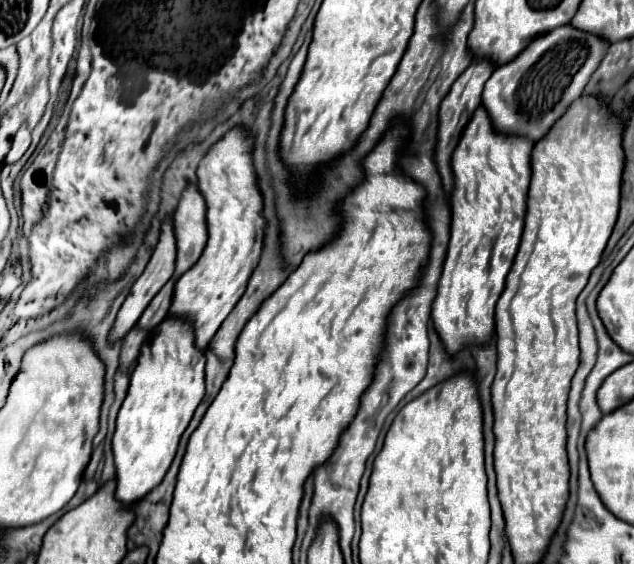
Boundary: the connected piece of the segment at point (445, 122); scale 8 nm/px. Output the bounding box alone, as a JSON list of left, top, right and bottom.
[435,59,495,193]

